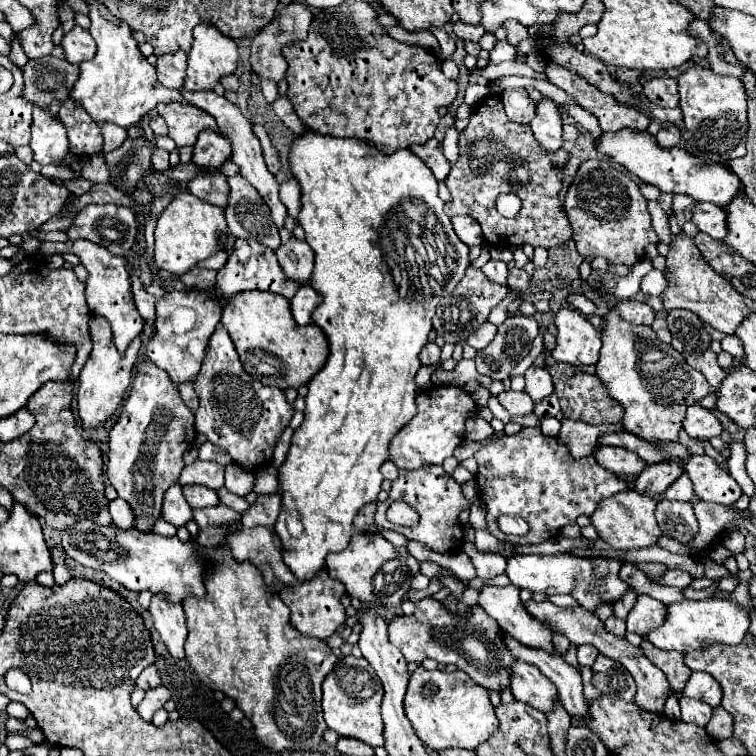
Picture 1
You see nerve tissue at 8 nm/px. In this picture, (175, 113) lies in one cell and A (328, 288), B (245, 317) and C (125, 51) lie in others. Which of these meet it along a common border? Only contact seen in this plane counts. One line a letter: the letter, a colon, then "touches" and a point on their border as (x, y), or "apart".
A: apart
B: apart
C: touches (170, 102)

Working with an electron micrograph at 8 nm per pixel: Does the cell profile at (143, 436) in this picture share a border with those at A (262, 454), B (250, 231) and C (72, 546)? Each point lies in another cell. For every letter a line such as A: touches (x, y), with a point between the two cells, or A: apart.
A: touches (194, 423)
B: apart
C: touches (140, 530)

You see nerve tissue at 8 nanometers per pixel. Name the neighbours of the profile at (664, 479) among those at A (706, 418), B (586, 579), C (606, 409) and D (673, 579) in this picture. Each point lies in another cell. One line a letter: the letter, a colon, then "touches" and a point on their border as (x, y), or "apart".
A: apart
B: apart
C: apart
D: apart

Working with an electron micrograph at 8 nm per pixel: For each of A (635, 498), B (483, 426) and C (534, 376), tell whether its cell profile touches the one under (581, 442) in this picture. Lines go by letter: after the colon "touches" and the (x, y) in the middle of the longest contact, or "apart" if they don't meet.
A: apart
B: apart
C: apart

